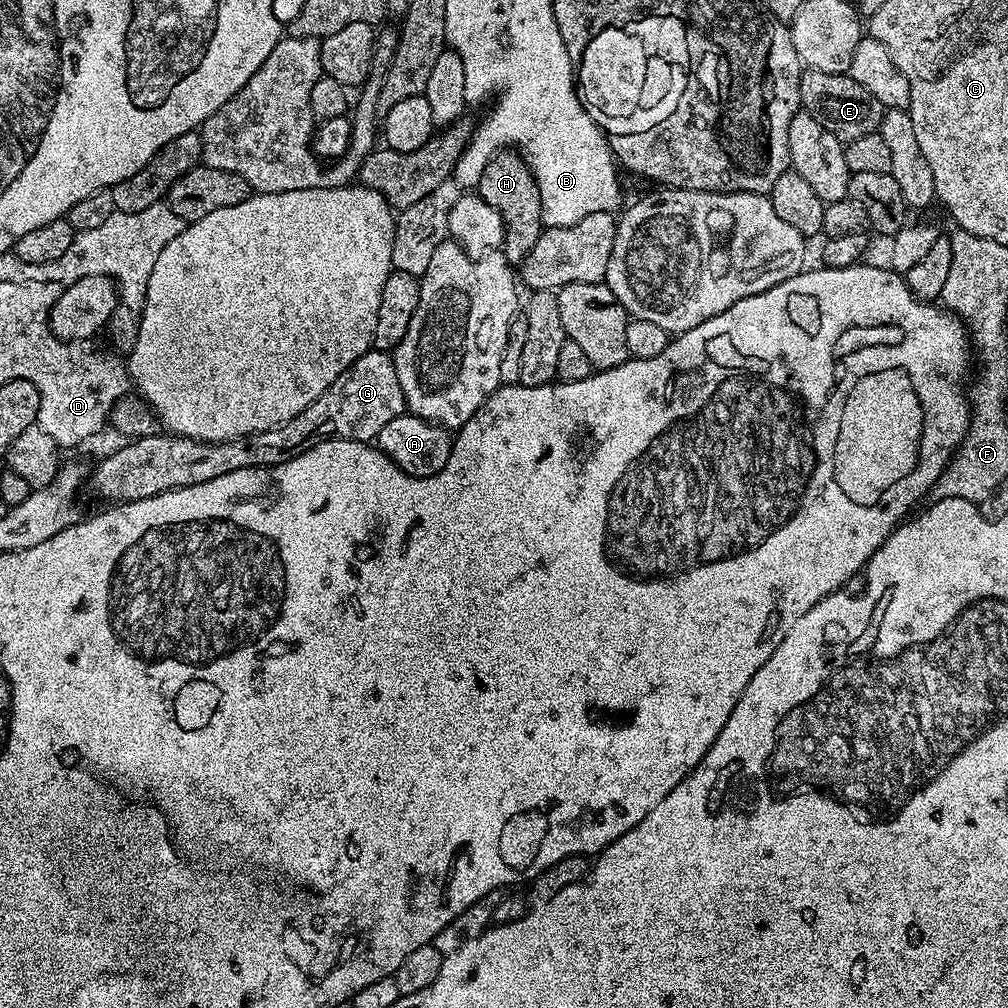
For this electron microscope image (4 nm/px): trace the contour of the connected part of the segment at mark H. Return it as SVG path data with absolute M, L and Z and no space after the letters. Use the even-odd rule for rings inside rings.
M519 151L498 152L490 158L490 162L486 162L486 170L482 170L482 178L478 185L478 194L483 200L490 202L490 206L494 206L498 214L502 214L504 227L502 251L509 264L519 266L530 254L530 250L534 250L534 242L538 242L540 233L545 229L540 191Z

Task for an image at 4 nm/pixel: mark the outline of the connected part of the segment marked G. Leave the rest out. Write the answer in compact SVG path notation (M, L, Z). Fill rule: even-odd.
M370 350L345 372L338 374L332 385L321 396L314 398L314 402L310 402L302 414L294 414L290 422L282 422L270 430L223 440L217 444L171 434L133 439L125 443L125 448L110 453L90 472L90 484L92 480L101 498L108 500L104 502L154 498L182 486L210 482L210 478L219 478L221 474L230 474L234 470L272 468L323 440L375 441L382 426L405 415L405 412L402 382L398 380L398 370L392 356L387 352Z

